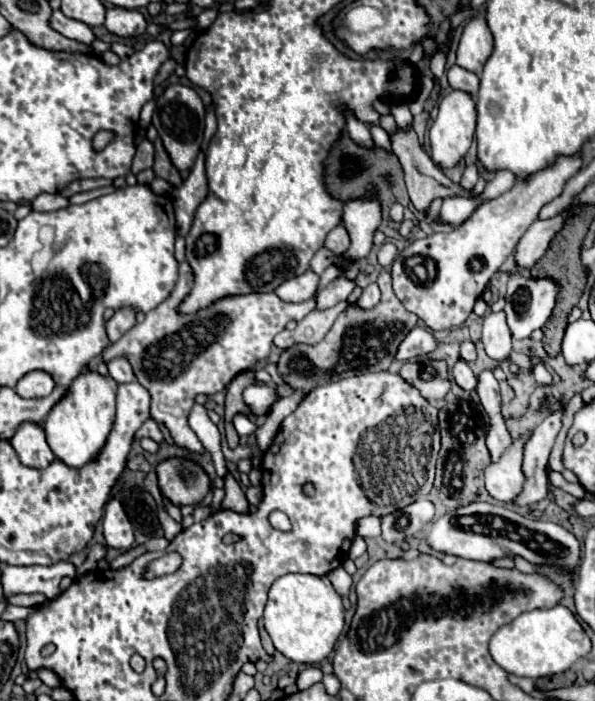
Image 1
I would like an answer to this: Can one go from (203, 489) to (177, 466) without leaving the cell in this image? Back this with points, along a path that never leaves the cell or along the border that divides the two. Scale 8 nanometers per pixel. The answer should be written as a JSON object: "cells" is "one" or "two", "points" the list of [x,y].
{"cells":"one","points":[[190,480]]}

